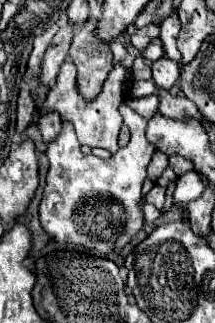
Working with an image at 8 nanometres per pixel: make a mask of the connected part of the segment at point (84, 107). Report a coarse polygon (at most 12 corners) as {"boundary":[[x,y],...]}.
{"boundary":[[65,61],[43,111],[73,121],[81,145],[119,149],[125,69],[113,67],[87,103]]}

